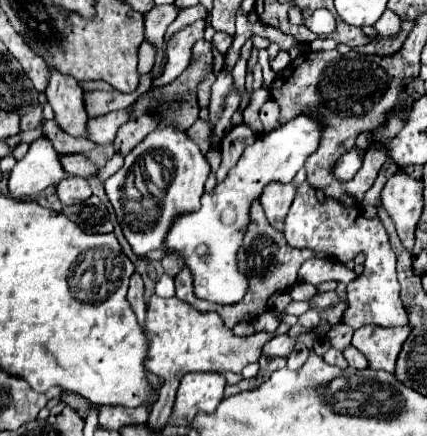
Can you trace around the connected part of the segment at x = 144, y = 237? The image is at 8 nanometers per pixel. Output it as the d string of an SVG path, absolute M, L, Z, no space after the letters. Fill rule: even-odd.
M173 127L153 131L125 157L123 167L105 181L105 193L135 255L147 255L153 249L161 249L171 223L179 215L199 209L199 199L203 195L203 185L207 177L209 163L205 155L195 143L191 143L191 139L187 139L183 131L177 131ZM147 155L151 155L159 163L159 185L155 185L147 175Z

